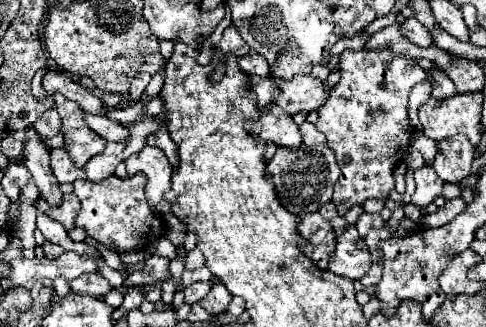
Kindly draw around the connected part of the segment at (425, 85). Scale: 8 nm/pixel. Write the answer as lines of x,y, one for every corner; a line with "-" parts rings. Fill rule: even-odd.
425,79
423,83
415,85
411,89
411,95
409,95
409,121
411,121
411,127
419,129
419,121
417,121
417,109
423,105
425,99
431,97
431,81

